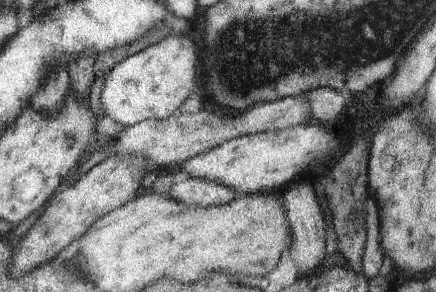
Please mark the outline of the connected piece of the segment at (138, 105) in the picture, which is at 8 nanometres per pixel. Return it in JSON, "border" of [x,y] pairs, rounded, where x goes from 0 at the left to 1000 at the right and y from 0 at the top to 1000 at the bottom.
{"border":[[[401,113],[268,216],[245,243],[236,281],[229,349],[239,394],[294,435],[326,411],[378,411],[404,390],[420,346],[456,301],[456,185],[433,127]]]}

